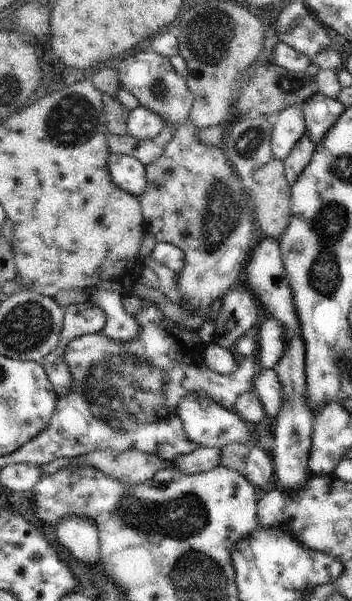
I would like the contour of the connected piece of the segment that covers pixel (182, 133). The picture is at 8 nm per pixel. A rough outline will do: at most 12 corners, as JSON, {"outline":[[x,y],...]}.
{"outline":[[136,51],[120,89],[174,129],[146,165],[146,231],[184,251],[184,309],[246,273],[256,201],[200,143],[170,59]]}

